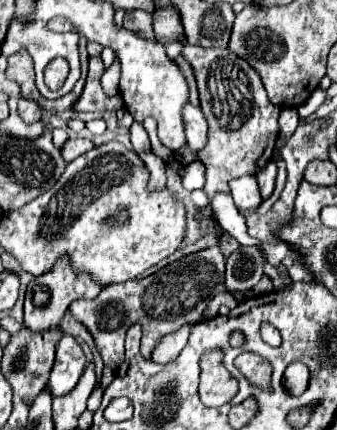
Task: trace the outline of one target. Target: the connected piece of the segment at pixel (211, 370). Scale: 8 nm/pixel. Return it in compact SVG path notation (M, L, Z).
M210 350L202 356L200 374L200 400L204 406L224 406L238 392L238 380L222 366L222 352Z

